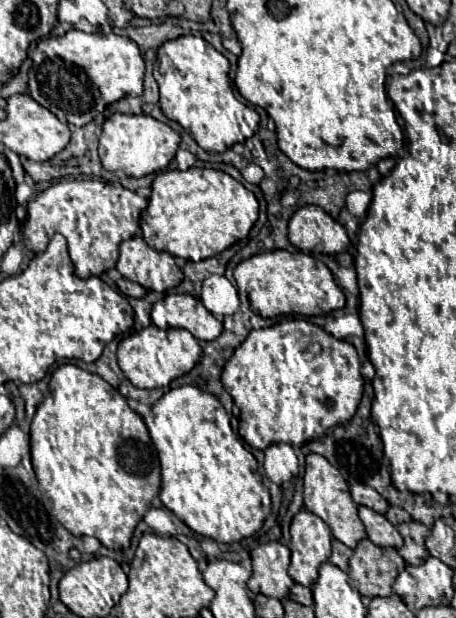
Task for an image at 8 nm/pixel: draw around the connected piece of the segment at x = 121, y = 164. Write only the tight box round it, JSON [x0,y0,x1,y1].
[100,114,180,178]

